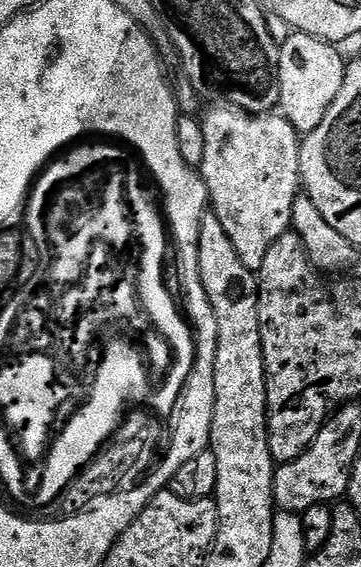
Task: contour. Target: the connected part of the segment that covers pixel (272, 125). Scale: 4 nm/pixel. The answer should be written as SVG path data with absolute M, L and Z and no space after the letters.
M225 103L212 107L216 108L203 113L204 153L198 171L208 187L211 211L234 242L238 258L250 271L259 273L270 246L292 227L294 202L302 192L302 136L279 114L253 114Z

